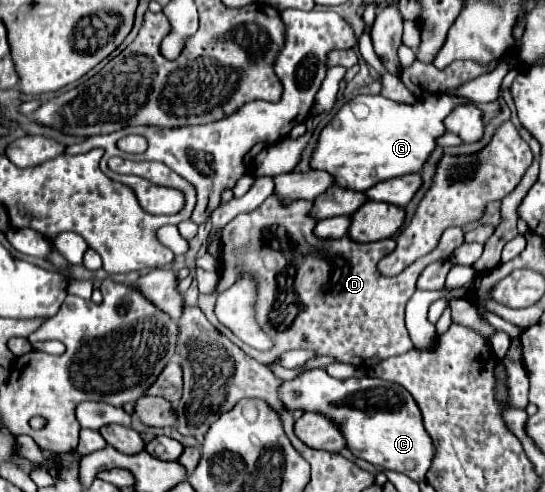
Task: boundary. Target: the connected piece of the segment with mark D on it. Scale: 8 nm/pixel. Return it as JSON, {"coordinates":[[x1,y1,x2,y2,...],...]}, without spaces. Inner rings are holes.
{"coordinates":[[270,195,258,209,234,217,222,233,222,263,216,291,210,295,200,295,198,307,206,319,212,319,212,325,224,331,232,343,240,345,250,357,264,365,274,363,284,351,292,349,314,351,316,357,334,357,340,363,350,363,360,369,372,369,388,357,404,355,412,345,404,325,404,309,416,291,416,279,426,265,440,259,450,259,454,249,464,243,464,231,460,227,448,227,432,253,424,255,420,261,414,261,396,277,382,277,376,269,385,248,385,244,380,242,388,242,389,252,395,249,394,238,374,243,354,243,348,237,318,241,312,233,316,221,308,215,310,207,312,203,292,203,284,207,274,195],[242,273,256,279,256,321,274,341,274,347,268,351,258,351,246,343,240,343,240,339,218,323,214,315,216,293,232,287]]}

